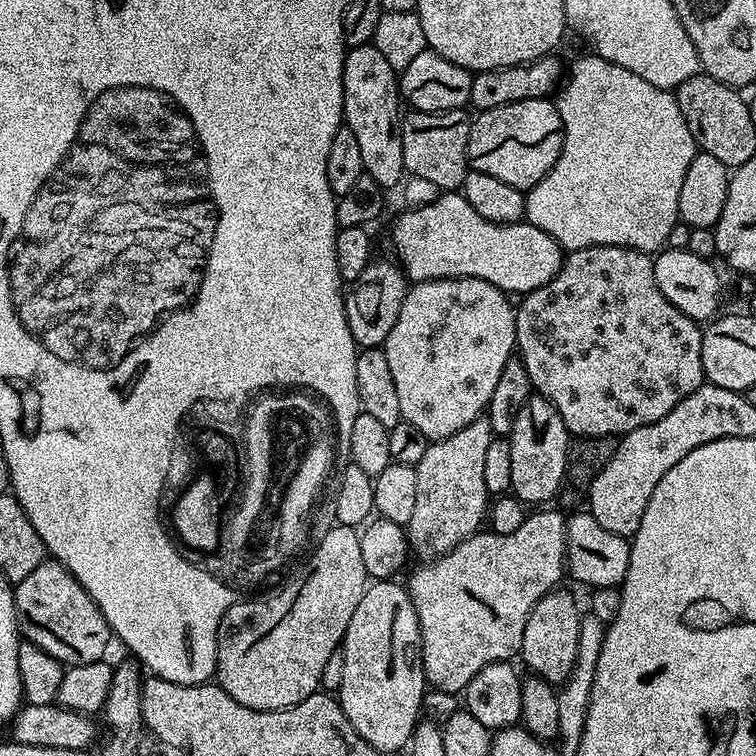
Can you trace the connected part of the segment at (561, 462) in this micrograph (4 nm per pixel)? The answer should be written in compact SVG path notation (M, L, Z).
M539 394L529 395L528 401L520 407L514 418L511 436L507 437L510 446L510 478L512 479L511 491L517 500L525 505L544 506L548 499L555 497L565 483L564 471L568 461L568 446L570 433L568 427L562 422L558 410L554 405Z

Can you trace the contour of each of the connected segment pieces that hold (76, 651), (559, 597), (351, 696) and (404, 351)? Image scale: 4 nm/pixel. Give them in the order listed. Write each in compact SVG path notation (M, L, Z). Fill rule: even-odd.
M46 558L31 574L26 574L20 584L15 585L14 595L16 597L16 614L23 639L30 644L37 644L38 647L44 648L65 666L73 664L85 664L95 660L105 659L104 651L108 648L108 643L113 643L114 633L112 627L108 625L108 618L102 614L102 610L90 598L90 594L62 566L58 561Z
M553 590L530 610L528 621L524 627L524 637L520 643L520 652L529 664L531 671L553 686L559 686L568 679L573 664L576 663L578 638L580 637L580 621L582 611L576 600L568 592Z
M381 579L365 587L362 602L354 609L354 618L350 618L350 626L346 626L342 651L342 682L338 689L340 709L346 718L378 750L381 754L396 752L399 748L409 747L412 733L416 725L421 723L422 705L425 703L426 681L424 669L420 663L420 622L408 598L403 583L394 583L391 579Z
M465 276L422 280L404 293L398 322L394 322L394 330L390 330L382 347L398 390L402 419L422 430L430 442L445 440L487 409L502 366L513 357L516 347L516 308L508 300L511 300L509 293L498 286L482 278Z

